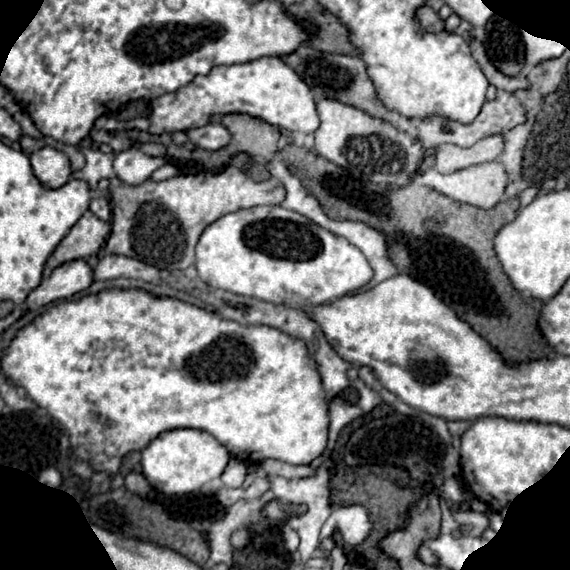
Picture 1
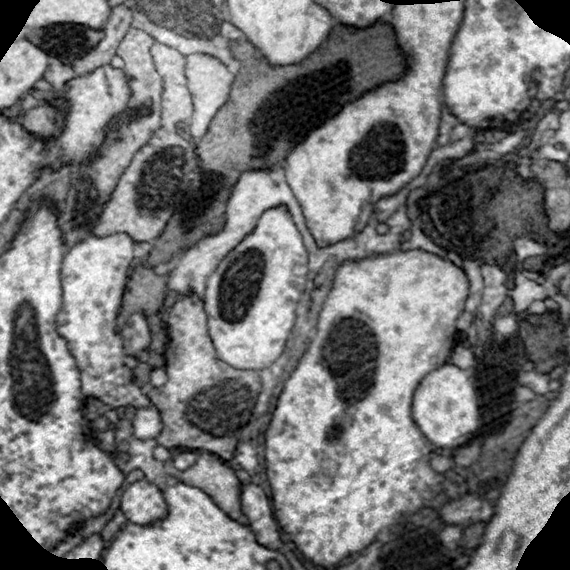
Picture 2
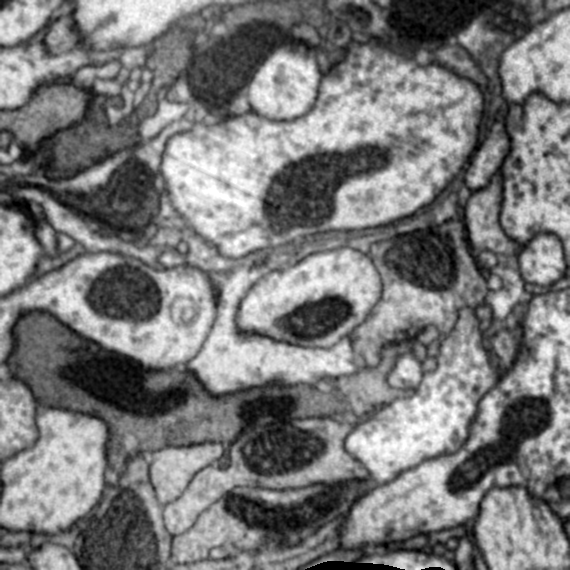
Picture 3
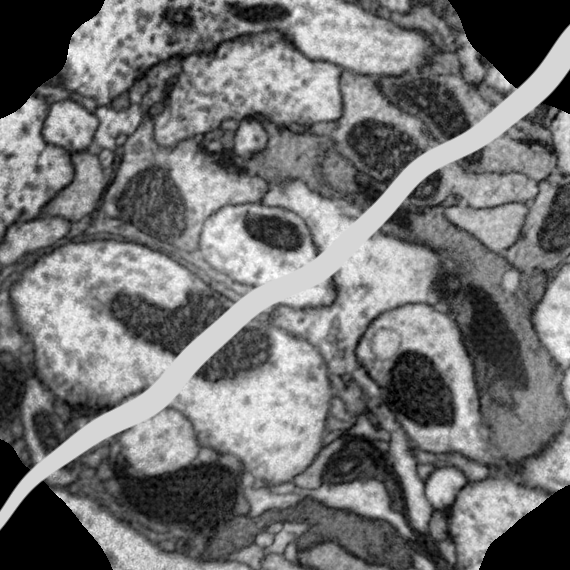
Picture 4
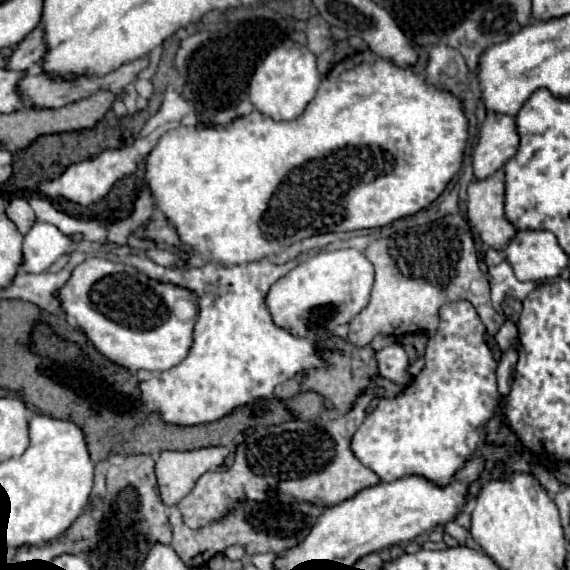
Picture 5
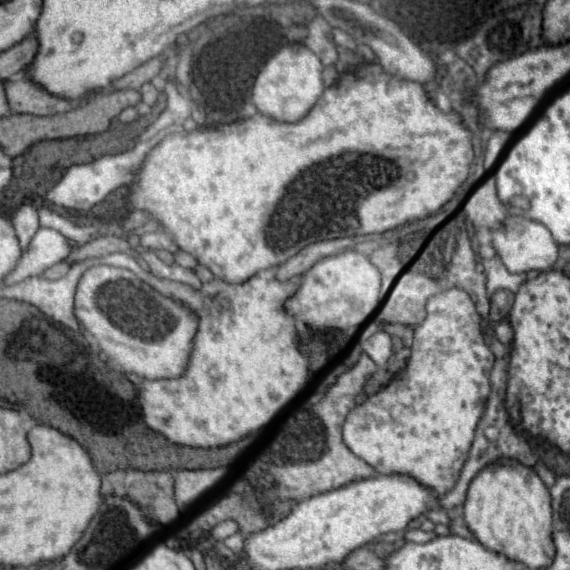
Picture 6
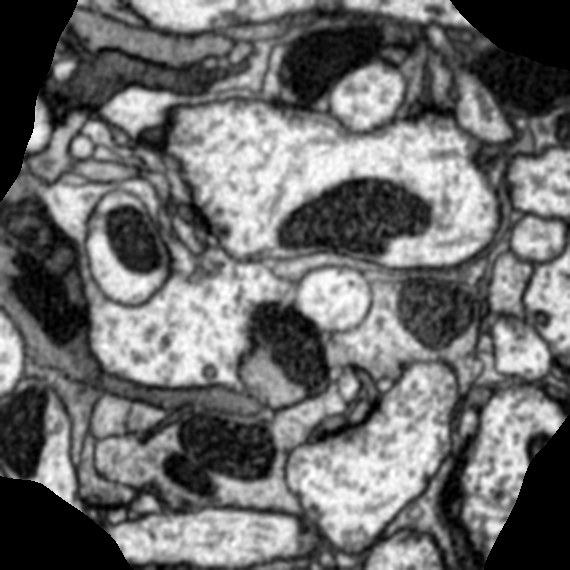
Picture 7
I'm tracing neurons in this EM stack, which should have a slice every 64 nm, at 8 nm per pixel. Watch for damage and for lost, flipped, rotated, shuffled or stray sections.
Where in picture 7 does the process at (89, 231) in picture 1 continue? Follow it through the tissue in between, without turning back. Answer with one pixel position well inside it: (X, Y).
(511, 277)

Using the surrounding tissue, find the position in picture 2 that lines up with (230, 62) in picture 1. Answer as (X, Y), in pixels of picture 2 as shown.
(57, 312)

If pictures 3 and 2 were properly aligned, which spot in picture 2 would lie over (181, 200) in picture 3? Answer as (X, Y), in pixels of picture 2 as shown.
(416, 254)

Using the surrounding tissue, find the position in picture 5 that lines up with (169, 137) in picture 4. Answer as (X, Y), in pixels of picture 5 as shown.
(459, 316)

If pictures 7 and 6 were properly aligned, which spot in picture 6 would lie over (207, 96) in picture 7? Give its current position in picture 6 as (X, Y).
(140, 147)

